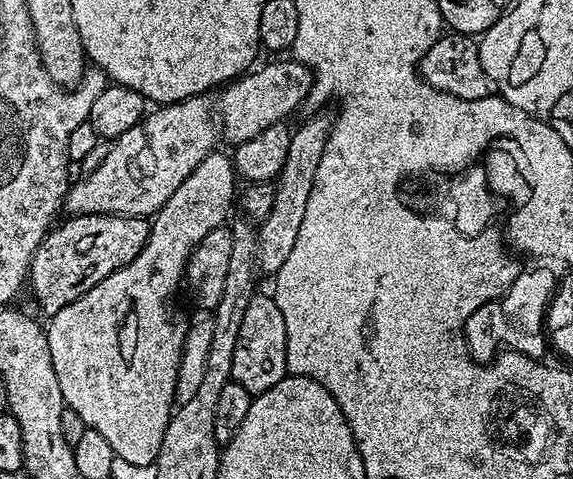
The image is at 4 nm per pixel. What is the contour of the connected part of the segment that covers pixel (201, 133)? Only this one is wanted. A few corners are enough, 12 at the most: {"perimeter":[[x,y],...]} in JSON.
{"perimeter":[[204,95],[149,110],[62,202],[151,217],[217,146]]}

